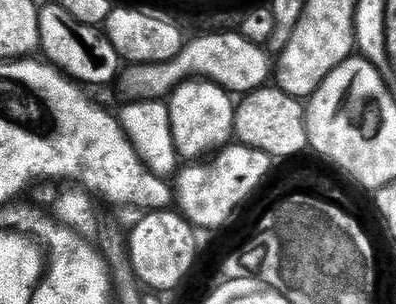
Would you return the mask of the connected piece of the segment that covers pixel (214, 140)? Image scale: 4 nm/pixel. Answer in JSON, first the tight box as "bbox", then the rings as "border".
{"bbox":[168,78,236,160],"border":[[[190,78],[179,83],[168,100],[170,127],[173,130],[174,146],[184,160],[201,159],[225,147],[233,137],[236,109],[235,101],[220,84],[205,78]]]}

